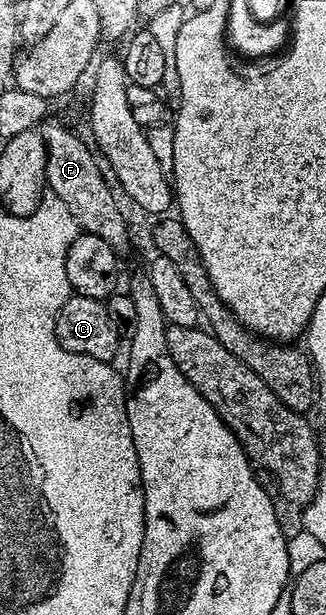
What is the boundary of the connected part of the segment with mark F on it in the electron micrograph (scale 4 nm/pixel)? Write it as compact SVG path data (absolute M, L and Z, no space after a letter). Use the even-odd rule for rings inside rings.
M79 133L68 138L66 146L56 146L47 152L45 185L49 193L55 194L69 209L77 227L83 232L99 236L115 250L122 250L128 242L128 226L118 202L108 186L109 179L103 167L98 166L91 150Z

